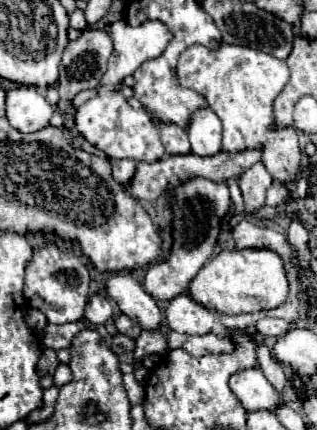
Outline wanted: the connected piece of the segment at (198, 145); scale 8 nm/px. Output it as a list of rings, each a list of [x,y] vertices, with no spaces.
[[[210,107],[194,111],[186,131],[194,155],[216,155],[222,149],[222,125]]]

